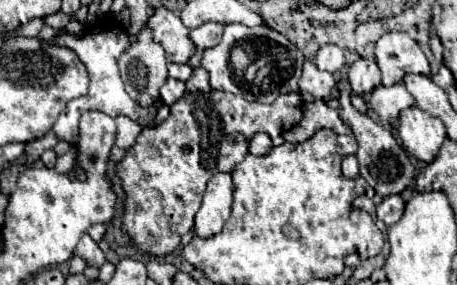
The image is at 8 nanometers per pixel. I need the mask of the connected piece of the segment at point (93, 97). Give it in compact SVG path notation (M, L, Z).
M114 24L114 30L112 28L94 28L94 30L88 30L84 32L84 36L58 36L54 38L54 42L62 48L70 48L72 52L76 52L76 56L82 60L82 64L86 66L88 70L88 76L90 76L90 90L86 96L80 96L76 100L70 100L68 106L66 106L66 112L64 112L64 140L70 142L70 144L76 144L78 142L78 120L84 112L88 110L100 110L108 116L128 116L132 120L136 120L138 124L146 126L148 122L154 120L156 116L156 110L160 106L160 102L152 108L140 108L124 90L124 82L120 78L120 70L118 70L118 60L122 56L122 52L130 46L130 40L128 40L128 34L124 28L120 28L118 24Z

